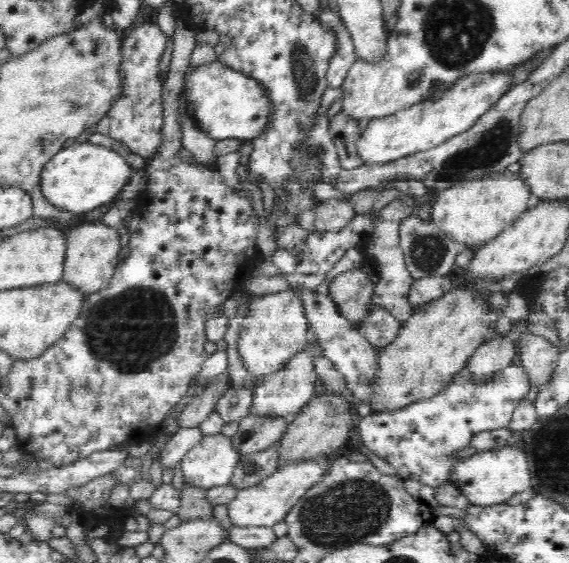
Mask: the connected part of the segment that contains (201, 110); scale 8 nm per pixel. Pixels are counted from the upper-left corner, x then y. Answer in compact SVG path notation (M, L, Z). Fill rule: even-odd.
M217 60L214 65L203 67L202 69L197 69L196 71L190 68L189 72L186 74L185 84L186 87L188 87L188 99L190 99L192 107L194 107L194 115L196 115L196 119L198 119L200 129L208 137L210 137L210 139L213 139L214 141L235 141L240 143L242 146L244 144L248 144L248 142L254 143L255 141L262 139L262 136L265 136L271 130L274 123L274 114L276 114L276 111L274 111L274 97L272 92L268 90L268 87L261 82L258 82L258 80L246 77L245 75L242 75L234 70L226 69L219 65Z

